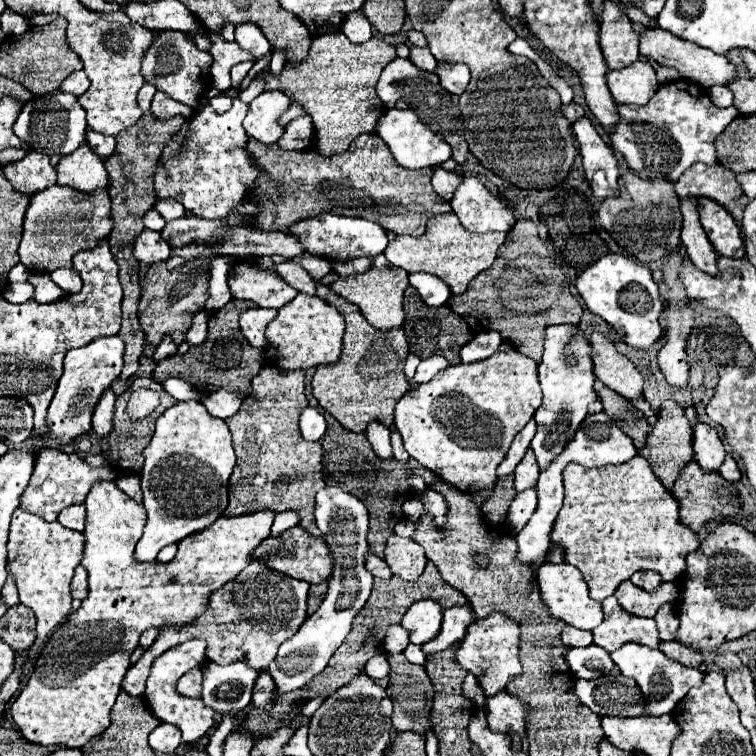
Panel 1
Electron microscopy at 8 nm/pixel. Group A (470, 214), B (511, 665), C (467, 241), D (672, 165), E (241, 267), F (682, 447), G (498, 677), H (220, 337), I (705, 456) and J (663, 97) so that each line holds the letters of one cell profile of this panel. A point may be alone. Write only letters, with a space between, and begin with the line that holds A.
A
B G
C
D J
E
F
H
I

